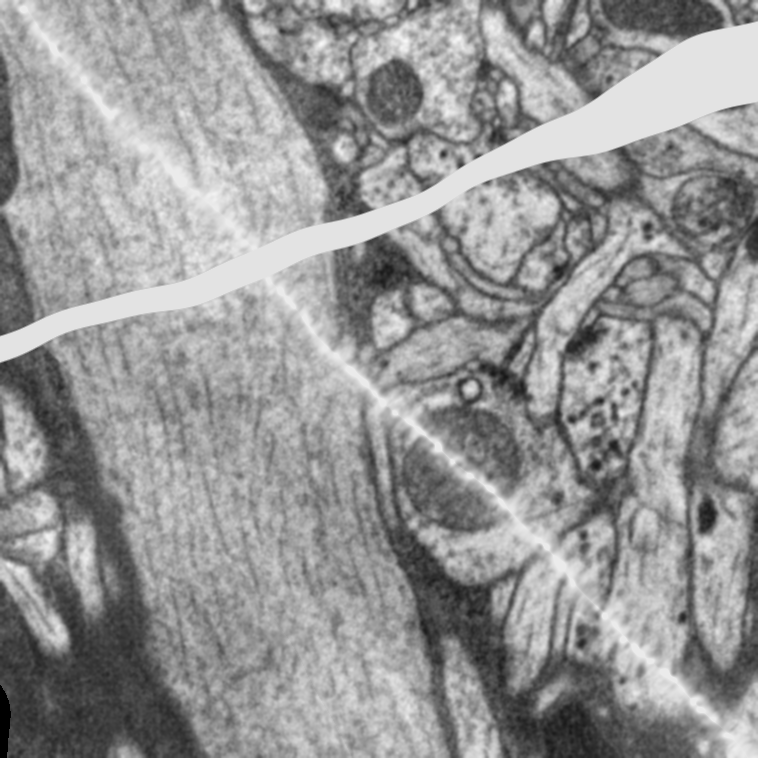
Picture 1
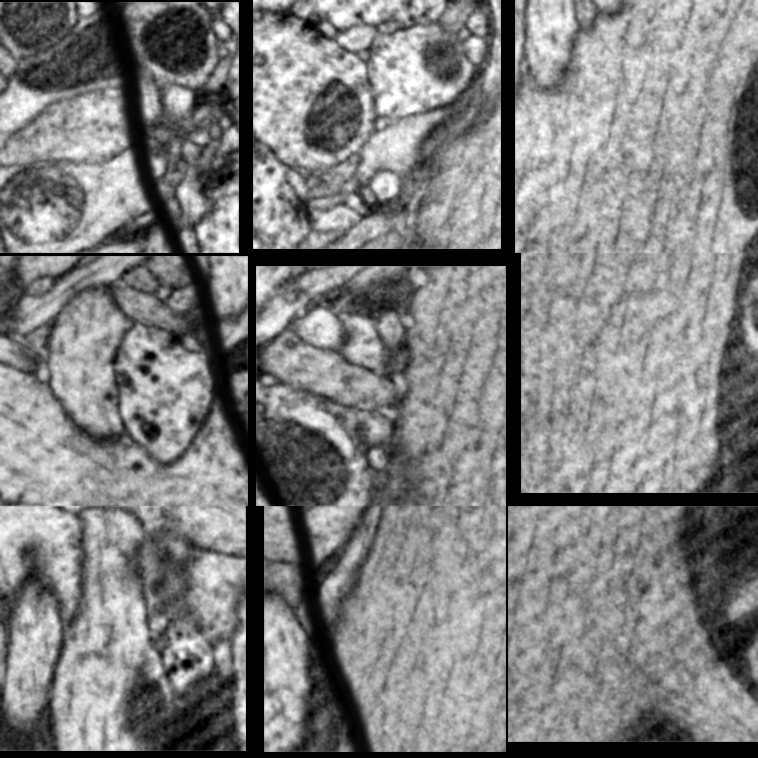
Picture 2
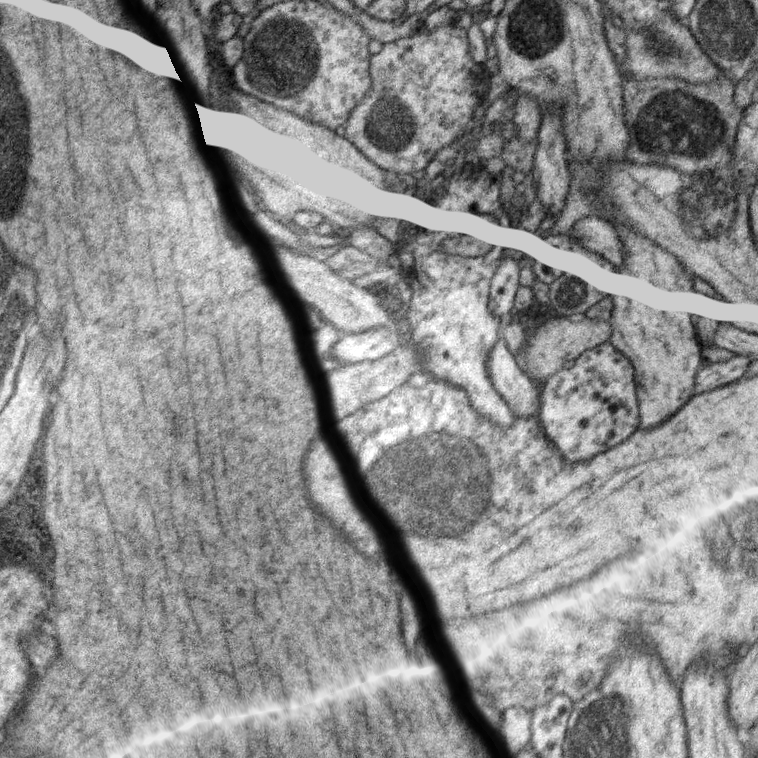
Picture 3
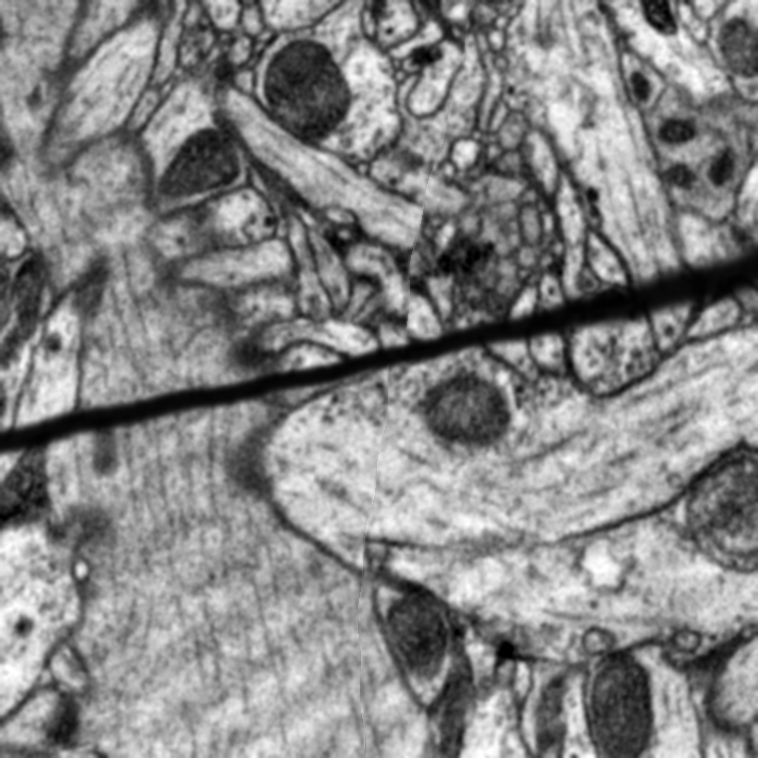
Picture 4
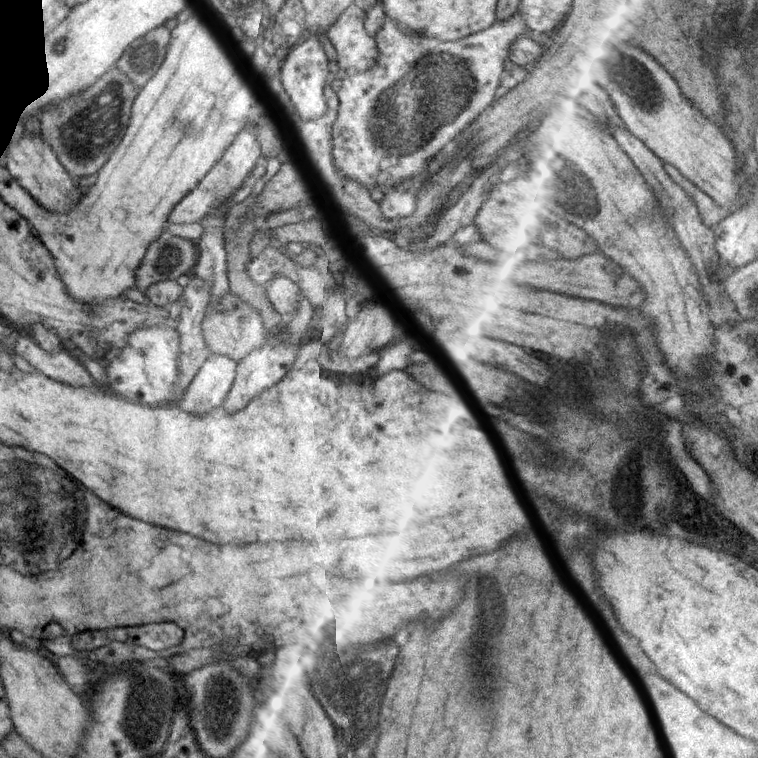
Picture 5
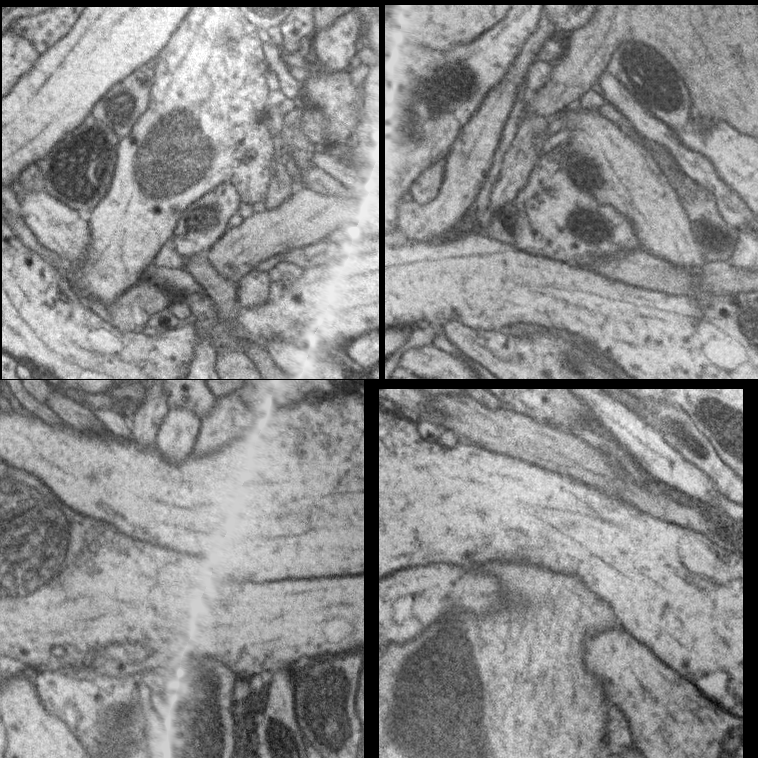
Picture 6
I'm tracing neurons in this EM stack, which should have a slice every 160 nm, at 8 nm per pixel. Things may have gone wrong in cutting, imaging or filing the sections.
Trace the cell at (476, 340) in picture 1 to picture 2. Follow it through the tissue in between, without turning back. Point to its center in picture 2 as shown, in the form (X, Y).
(319, 372)

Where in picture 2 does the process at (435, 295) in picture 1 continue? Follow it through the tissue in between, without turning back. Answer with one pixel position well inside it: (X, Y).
(319, 328)

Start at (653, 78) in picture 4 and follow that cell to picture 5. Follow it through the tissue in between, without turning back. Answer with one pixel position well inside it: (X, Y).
(142, 58)

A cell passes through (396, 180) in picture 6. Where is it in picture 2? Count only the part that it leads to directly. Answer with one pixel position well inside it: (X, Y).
(416, 70)

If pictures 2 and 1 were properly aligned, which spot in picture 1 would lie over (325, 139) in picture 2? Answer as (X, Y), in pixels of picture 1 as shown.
(401, 118)

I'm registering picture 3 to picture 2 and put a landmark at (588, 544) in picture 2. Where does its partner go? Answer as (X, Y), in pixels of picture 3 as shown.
(165, 569)

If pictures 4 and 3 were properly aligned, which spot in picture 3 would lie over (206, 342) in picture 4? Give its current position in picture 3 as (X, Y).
(213, 314)

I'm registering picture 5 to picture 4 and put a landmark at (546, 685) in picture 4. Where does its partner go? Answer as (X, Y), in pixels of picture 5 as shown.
(220, 681)

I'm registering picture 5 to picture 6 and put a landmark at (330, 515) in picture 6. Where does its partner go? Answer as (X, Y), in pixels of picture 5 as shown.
(365, 509)

